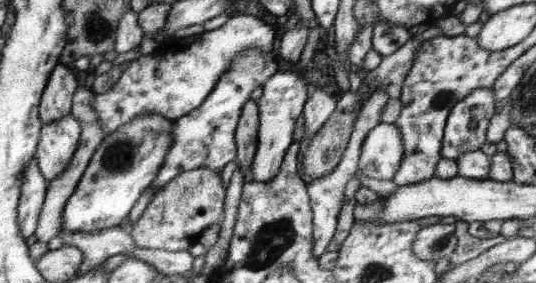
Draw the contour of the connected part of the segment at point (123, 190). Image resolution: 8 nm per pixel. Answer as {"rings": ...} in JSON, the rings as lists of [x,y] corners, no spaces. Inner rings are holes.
{"rings":[[[143,115],[104,137],[75,193],[62,209],[63,228],[70,232],[94,232],[119,226],[157,178],[171,148],[173,123],[163,115]]]}

